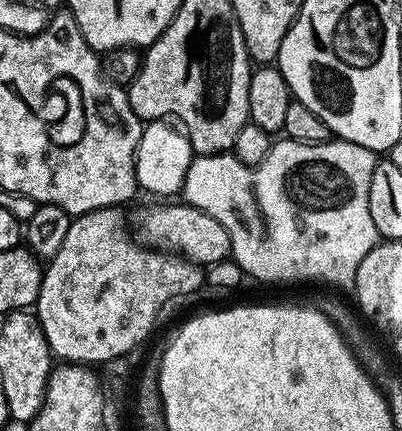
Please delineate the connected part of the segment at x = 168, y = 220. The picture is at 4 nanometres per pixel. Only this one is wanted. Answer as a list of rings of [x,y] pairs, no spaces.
[[[156,201],[153,207],[140,211],[134,219],[134,235],[143,246],[165,253],[175,253],[197,265],[211,265],[232,254],[230,233],[214,217],[183,201]]]

